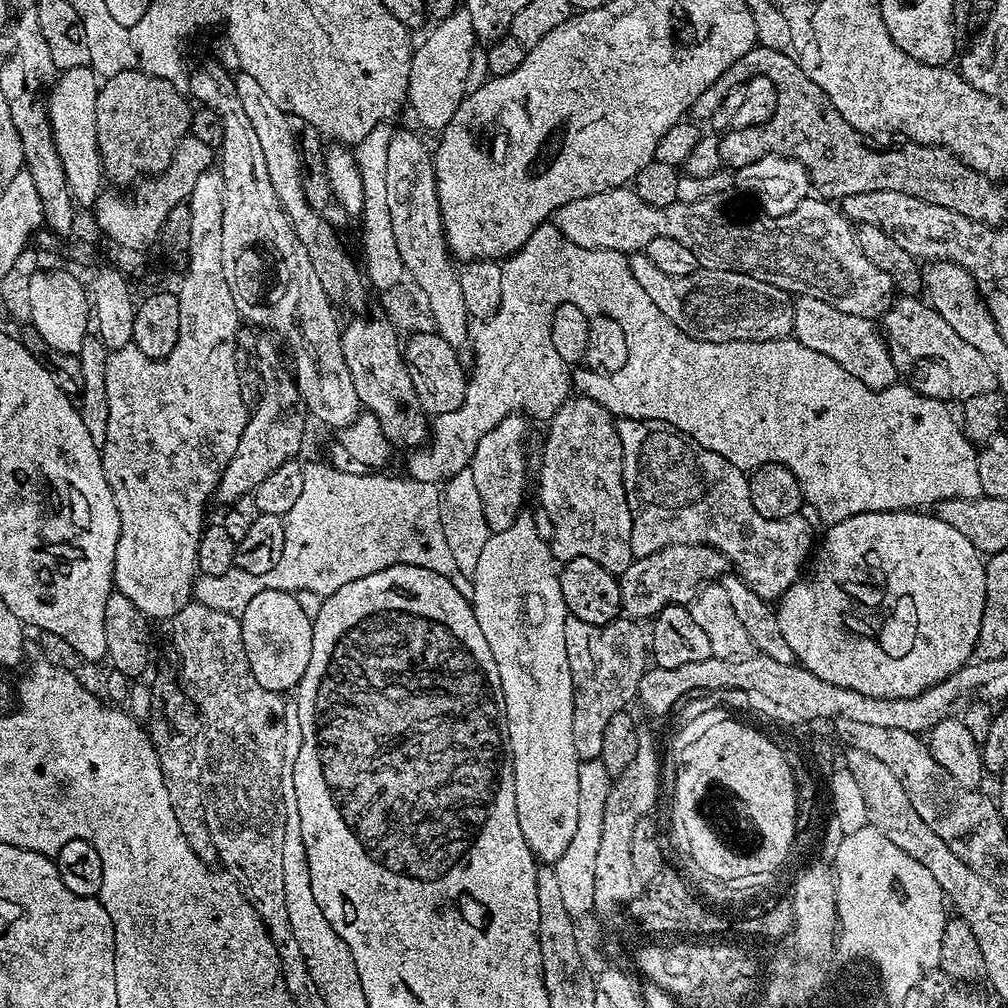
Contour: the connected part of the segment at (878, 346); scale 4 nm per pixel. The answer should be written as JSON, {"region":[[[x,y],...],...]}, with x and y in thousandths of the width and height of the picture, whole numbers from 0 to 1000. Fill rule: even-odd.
{"region":[[[803,294],[791,295],[787,306],[789,308],[787,334],[801,346],[809,347],[821,355],[829,355],[860,385],[873,388],[890,378],[891,363],[880,338],[874,330],[871,330],[870,322],[866,318],[853,313],[839,312],[838,309],[831,308],[814,297]]]}

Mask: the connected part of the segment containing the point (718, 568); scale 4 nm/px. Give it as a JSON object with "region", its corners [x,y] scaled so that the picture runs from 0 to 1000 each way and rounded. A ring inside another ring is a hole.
{"region":[[[673,539],[632,553],[613,573],[616,606],[624,614],[637,617],[639,613],[650,612],[664,599],[686,600],[699,579],[715,574],[724,564],[725,560],[718,549],[698,540]]]}

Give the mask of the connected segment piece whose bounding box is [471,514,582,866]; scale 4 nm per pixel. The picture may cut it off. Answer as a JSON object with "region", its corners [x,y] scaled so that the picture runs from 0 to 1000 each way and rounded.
{"region":[[[518,510],[512,515],[510,522],[506,522],[506,526],[489,528],[485,531],[478,550],[474,550],[474,562],[467,573],[470,581],[468,604],[474,613],[474,621],[478,621],[478,629],[486,640],[486,649],[490,649],[490,657],[494,657],[494,673],[498,673],[498,688],[502,696],[502,716],[504,717],[504,743],[508,746],[510,760],[510,792],[514,800],[514,819],[518,819],[518,831],[522,831],[533,854],[548,859],[558,851],[558,847],[562,847],[562,839],[565,839],[565,831],[569,831],[569,823],[573,823],[573,764],[577,757],[575,749],[569,744],[569,685],[565,657],[562,653],[562,629],[560,628],[562,613],[564,610],[558,593],[554,557],[548,551],[545,537],[539,536],[534,530],[528,511]]]}

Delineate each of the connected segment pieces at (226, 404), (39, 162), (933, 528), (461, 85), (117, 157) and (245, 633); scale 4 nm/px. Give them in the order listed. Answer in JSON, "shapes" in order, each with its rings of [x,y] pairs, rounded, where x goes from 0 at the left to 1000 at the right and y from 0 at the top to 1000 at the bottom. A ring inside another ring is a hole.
{"shapes":[[[[207,169],[201,171],[192,181],[192,188],[186,196],[188,204],[188,256],[186,266],[182,267],[183,279],[177,285],[177,308],[179,309],[179,330],[173,347],[164,357],[150,357],[130,340],[121,346],[108,348],[107,358],[101,364],[103,382],[105,383],[105,399],[107,400],[107,418],[105,419],[105,438],[101,441],[103,453],[103,473],[109,478],[109,486],[113,490],[113,498],[117,502],[117,514],[119,515],[119,533],[115,539],[115,557],[113,558],[114,586],[125,589],[129,597],[148,616],[170,616],[171,612],[181,605],[190,594],[190,580],[194,577],[196,564],[196,538],[198,530],[204,523],[202,516],[202,503],[206,495],[211,495],[218,471],[224,466],[228,454],[232,454],[232,446],[236,446],[236,435],[240,435],[240,427],[244,427],[248,412],[247,402],[240,399],[240,387],[236,387],[236,367],[232,367],[232,347],[234,346],[234,328],[240,324],[238,309],[232,304],[232,295],[228,293],[228,284],[224,284],[224,272],[220,272],[220,177],[217,170]]],[[[13,98],[10,102],[10,117],[14,117],[14,129],[18,129],[18,137],[22,137],[24,167],[28,169],[38,188],[44,209],[43,221],[55,230],[57,235],[63,236],[75,218],[77,206],[71,197],[71,191],[67,188],[67,177],[63,174],[60,154],[56,152],[48,107],[41,100],[40,103],[36,99]]],[[[913,506],[856,508],[820,525],[821,529],[814,540],[813,537],[804,560],[806,575],[790,575],[788,581],[784,581],[784,585],[780,585],[774,592],[770,603],[772,621],[776,621],[776,633],[780,633],[788,651],[796,655],[798,663],[804,668],[810,669],[818,677],[826,678],[827,681],[849,686],[853,690],[861,690],[863,693],[903,693],[904,690],[915,688],[921,682],[941,673],[942,669],[946,669],[965,654],[978,601],[977,553],[964,541],[962,534],[958,534],[958,530],[950,530],[946,522],[938,522],[938,518],[935,518],[927,510],[916,512],[917,510]]],[[[458,6],[453,7],[450,14],[446,14],[440,20],[434,21],[433,27],[417,45],[412,47],[409,53],[407,65],[407,81],[405,82],[405,103],[414,117],[414,119],[425,129],[439,130],[449,117],[454,105],[460,99],[464,92],[466,82],[464,77],[468,67],[468,58],[470,56],[470,46],[473,39],[470,32],[470,26],[467,25],[466,14]]],[[[122,71],[121,73],[113,73],[112,75],[106,76],[106,78],[98,84],[93,108],[93,114],[95,116],[95,147],[99,150],[99,161],[103,165],[103,173],[106,182],[111,182],[108,184],[123,185],[119,183],[127,183],[126,185],[131,185],[148,175],[158,175],[160,171],[165,169],[165,165],[169,165],[169,157],[173,153],[177,141],[181,141],[181,137],[188,134],[190,126],[191,108],[189,106],[187,107],[188,100],[185,98],[185,95],[185,100],[183,100],[182,94],[184,95],[184,92],[180,90],[180,88],[172,85],[169,81],[165,81],[161,77],[150,75],[144,71]]],[[[281,583],[260,585],[236,614],[244,653],[252,673],[256,673],[256,681],[264,681],[269,687],[289,688],[298,678],[300,669],[304,669],[304,661],[308,661],[310,640],[311,615],[304,613],[294,590]]]]}

